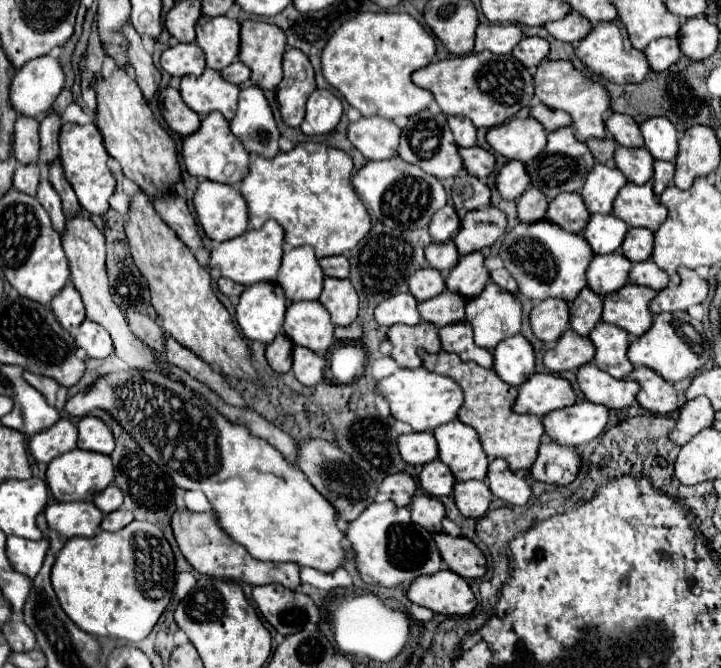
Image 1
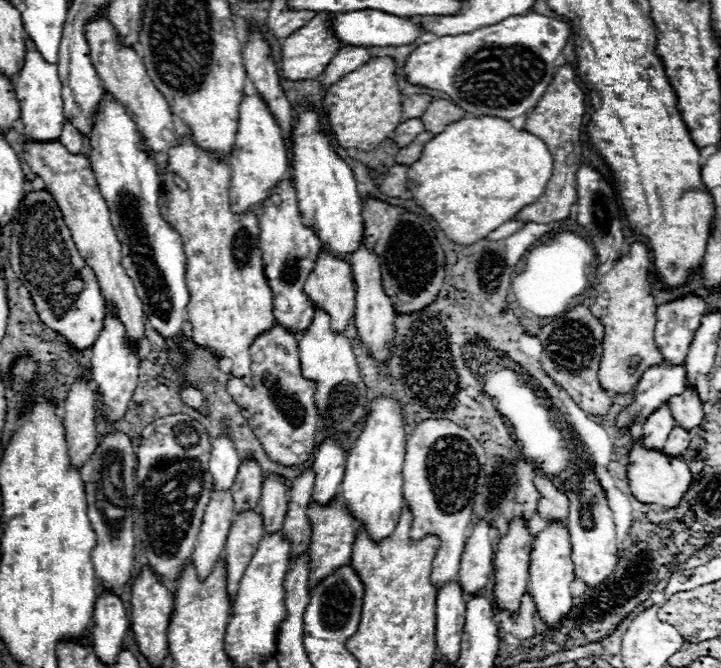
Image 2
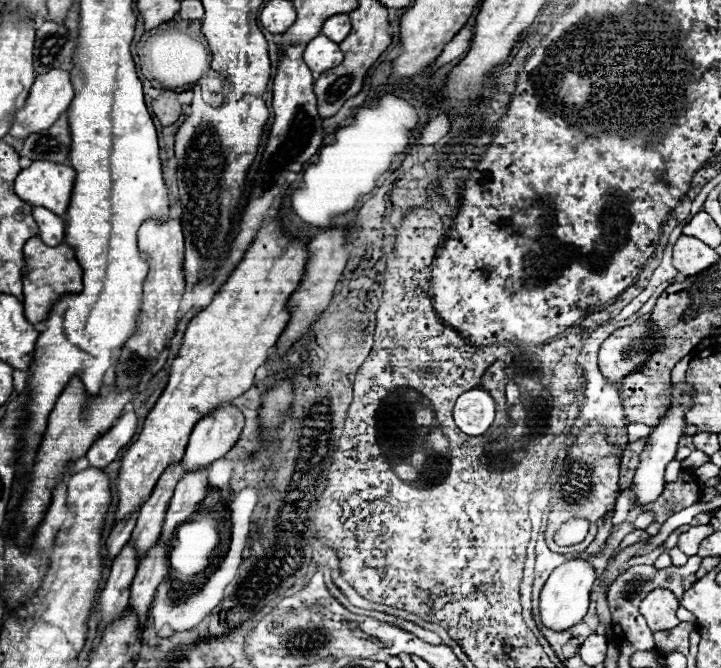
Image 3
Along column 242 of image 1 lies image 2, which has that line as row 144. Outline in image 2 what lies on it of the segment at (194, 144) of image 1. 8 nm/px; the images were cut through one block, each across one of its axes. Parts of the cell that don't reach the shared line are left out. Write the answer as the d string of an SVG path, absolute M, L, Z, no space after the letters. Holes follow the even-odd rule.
M102 14L96 20L90 20L84 30L86 30L86 40L90 44L92 64L100 80L104 82L104 90L112 92L112 96L116 96L116 100L120 100L120 104L128 108L128 114L136 120L136 126L140 128L140 134L144 136L144 142L148 144L148 148L152 148L158 170L162 172L166 168L168 148L179 144L174 133L174 124L172 124L172 112L168 108L166 98L160 94L160 90L154 86L154 82L146 74L144 62L138 56L138 52L132 46L124 46L120 42L116 28L108 20L108 14Z

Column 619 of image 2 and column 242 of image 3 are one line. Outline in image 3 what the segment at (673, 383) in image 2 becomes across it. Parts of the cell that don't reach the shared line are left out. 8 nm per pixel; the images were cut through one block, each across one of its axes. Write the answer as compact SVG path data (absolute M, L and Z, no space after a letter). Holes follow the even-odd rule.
M226 404L224 408L218 408L210 416L202 418L190 434L186 454L182 458L184 472L208 468L214 460L226 456L226 452L236 444L242 426L244 416L232 404Z

